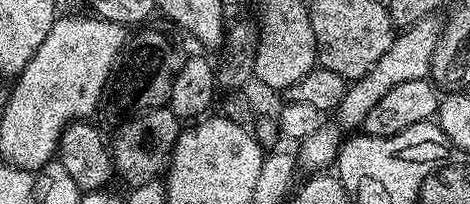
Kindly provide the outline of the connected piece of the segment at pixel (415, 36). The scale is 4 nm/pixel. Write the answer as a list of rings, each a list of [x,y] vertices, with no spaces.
[[[429,16],[401,31],[392,41],[390,48],[382,54],[382,59],[371,66],[367,74],[355,79],[346,89],[340,105],[336,109],[339,122],[349,130],[361,127],[367,113],[378,100],[386,96],[390,89],[406,80],[428,78],[431,73],[433,50],[442,29],[441,21]]]

